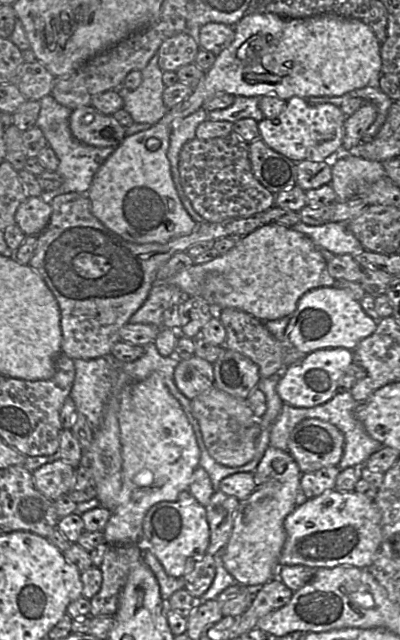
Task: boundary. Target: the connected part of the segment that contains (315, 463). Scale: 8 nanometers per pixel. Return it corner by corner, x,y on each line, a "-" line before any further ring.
317,418
304,419
293,429
288,452
302,473
338,466
344,451
344,435
333,424

